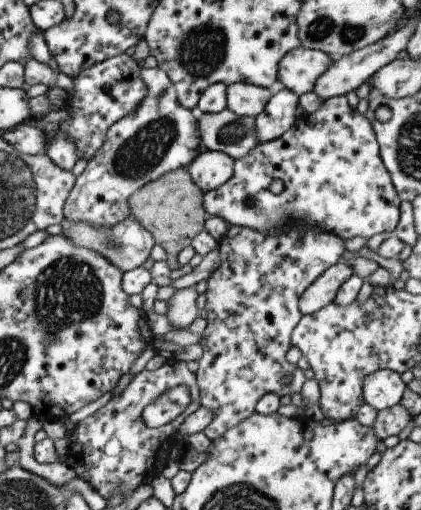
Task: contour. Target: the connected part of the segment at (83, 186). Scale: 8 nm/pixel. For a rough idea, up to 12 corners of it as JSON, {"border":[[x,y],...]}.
{"border":[[161,69],[108,126],[62,206],[98,227],[130,216],[132,192],[187,167],[197,113]]}

